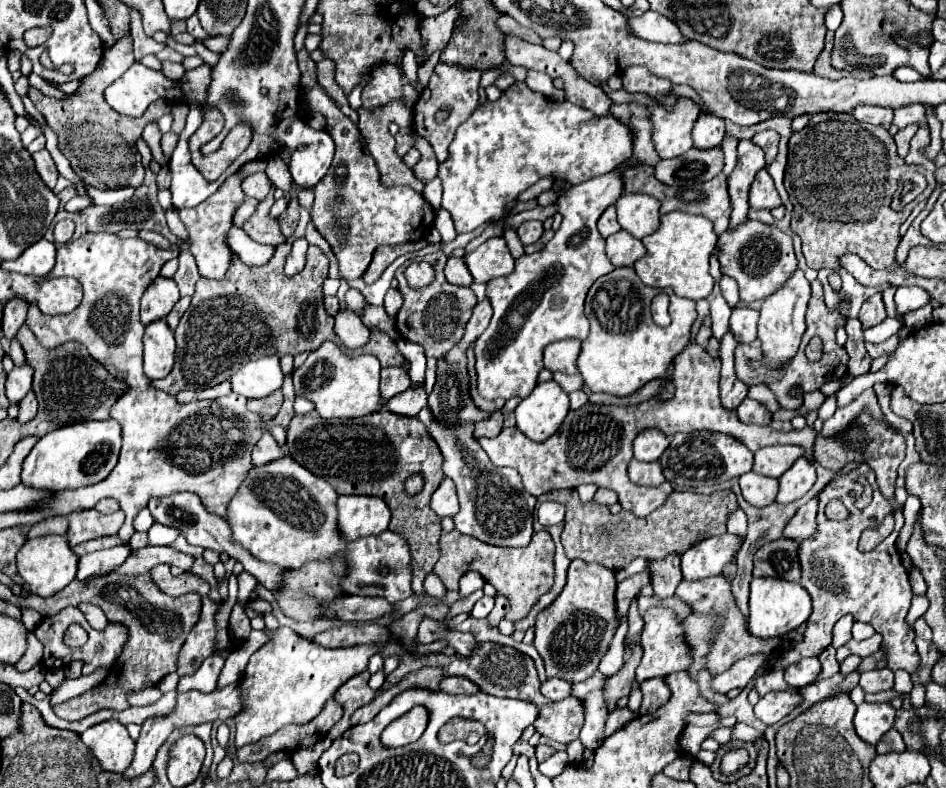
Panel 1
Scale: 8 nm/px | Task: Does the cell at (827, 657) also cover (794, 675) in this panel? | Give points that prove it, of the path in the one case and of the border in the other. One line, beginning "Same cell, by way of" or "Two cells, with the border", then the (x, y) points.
Two cells, with the border (814, 682), (817, 679), (817, 676), (821, 673), (821, 662), (818, 658)

